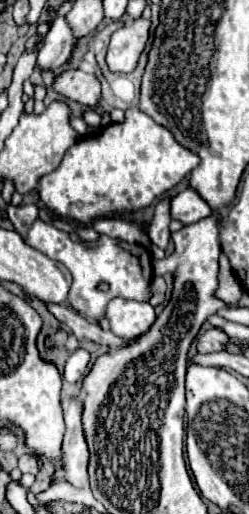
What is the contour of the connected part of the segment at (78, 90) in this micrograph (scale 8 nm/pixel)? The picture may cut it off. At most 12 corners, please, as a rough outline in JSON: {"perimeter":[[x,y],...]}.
{"perimeter":[[67,70],[53,88],[69,100],[103,110],[113,122],[101,106],[101,82],[83,70]]}

